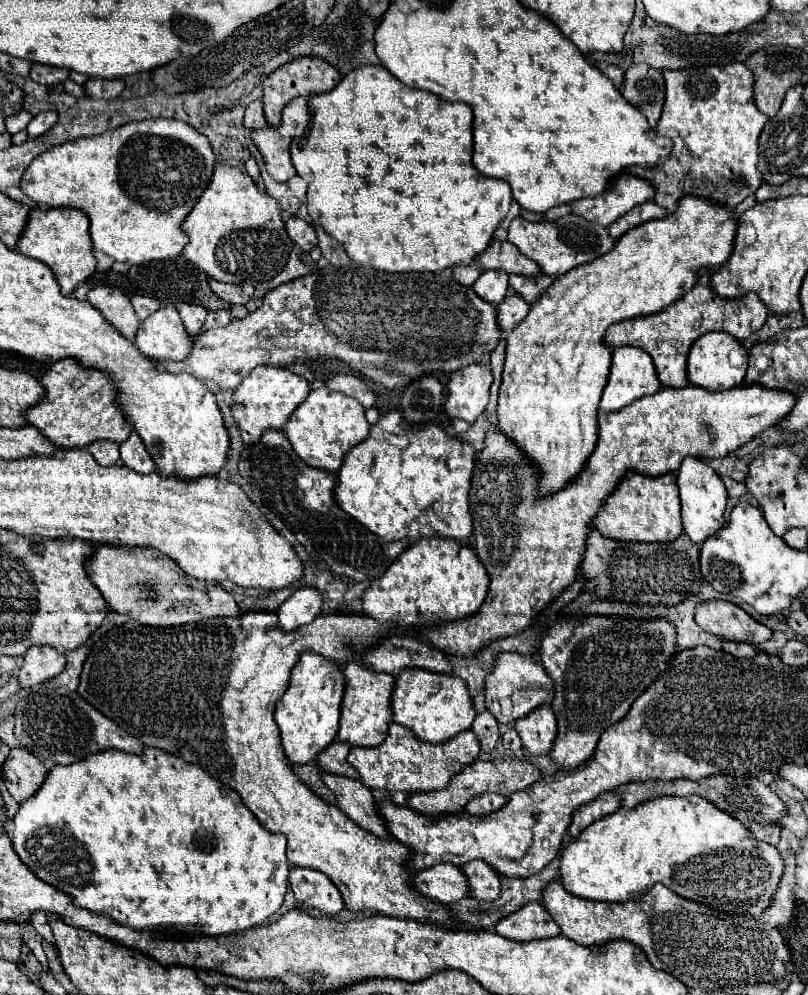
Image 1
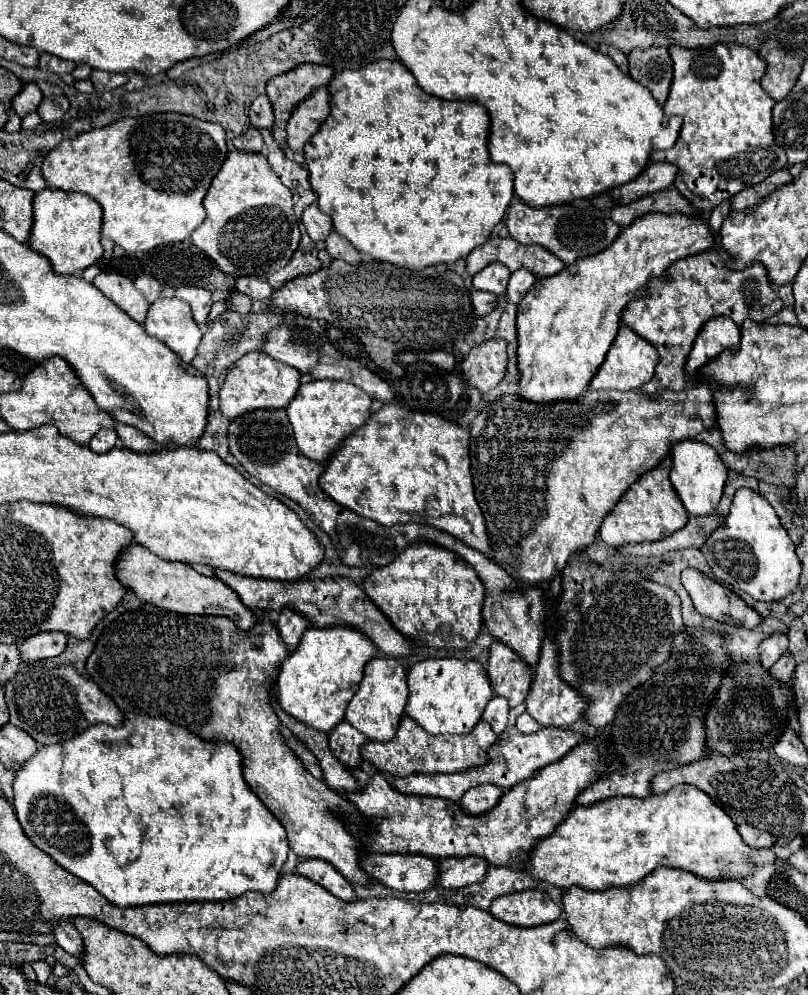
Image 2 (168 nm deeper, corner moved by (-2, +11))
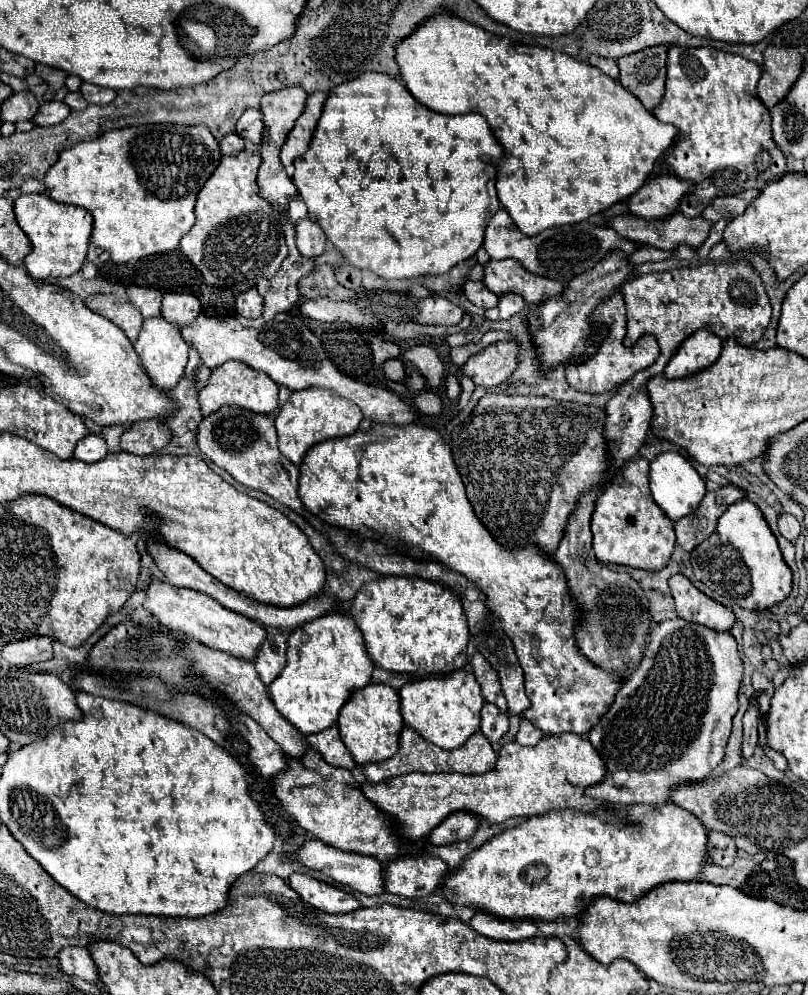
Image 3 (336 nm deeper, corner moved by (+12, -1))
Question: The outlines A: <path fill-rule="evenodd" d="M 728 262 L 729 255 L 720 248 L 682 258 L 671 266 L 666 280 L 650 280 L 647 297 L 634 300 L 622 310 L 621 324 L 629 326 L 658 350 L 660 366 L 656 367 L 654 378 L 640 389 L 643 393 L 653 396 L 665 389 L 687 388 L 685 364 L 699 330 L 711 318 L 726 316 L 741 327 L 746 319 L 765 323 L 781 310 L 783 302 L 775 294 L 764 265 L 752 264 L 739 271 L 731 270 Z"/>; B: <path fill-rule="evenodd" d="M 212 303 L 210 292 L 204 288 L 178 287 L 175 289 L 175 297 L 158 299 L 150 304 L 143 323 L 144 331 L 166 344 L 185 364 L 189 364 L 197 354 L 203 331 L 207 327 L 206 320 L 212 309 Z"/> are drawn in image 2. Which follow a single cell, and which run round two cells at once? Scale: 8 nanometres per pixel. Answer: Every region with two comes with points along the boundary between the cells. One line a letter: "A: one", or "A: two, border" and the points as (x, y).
A: one
B: two, border (175, 297), (184, 301), (189, 306), (193, 319), (203, 330)

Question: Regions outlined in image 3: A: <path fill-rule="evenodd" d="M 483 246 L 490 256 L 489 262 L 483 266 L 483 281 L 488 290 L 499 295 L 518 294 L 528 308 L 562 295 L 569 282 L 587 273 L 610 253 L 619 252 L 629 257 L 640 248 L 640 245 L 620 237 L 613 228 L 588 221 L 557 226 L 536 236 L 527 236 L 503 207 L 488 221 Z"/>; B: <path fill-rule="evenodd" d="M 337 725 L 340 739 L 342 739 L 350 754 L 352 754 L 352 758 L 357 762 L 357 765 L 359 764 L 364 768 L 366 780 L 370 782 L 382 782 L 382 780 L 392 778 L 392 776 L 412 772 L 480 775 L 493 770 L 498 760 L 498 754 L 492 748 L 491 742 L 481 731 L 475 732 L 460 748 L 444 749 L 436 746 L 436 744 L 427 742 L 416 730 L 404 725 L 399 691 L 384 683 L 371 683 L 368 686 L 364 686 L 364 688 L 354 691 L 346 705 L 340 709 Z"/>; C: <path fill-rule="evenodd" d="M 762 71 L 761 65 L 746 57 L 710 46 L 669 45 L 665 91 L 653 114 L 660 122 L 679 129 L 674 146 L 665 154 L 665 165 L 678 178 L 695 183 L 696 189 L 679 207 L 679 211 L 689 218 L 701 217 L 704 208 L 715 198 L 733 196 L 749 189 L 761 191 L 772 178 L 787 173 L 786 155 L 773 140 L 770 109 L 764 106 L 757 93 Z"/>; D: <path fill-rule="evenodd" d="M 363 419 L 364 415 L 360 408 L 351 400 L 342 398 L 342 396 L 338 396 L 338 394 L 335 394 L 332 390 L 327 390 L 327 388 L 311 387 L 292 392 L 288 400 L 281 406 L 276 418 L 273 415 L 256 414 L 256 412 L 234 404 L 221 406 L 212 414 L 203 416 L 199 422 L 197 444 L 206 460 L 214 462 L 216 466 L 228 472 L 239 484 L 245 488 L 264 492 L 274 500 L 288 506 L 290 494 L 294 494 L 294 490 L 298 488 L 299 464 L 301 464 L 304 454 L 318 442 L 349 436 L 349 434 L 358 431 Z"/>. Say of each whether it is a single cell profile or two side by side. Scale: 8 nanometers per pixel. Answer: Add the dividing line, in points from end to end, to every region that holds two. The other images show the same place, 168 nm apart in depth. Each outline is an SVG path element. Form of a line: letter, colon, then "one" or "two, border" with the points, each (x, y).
A: two, border (490, 259), (513, 258), (527, 271), (546, 278), (557, 279), (565, 286)
B: two, border (405, 726), (399, 733), (398, 747), (392, 755), (381, 762), (368, 762), (363, 767)
C: one
D: two, border (275, 418), (274, 426), (277, 436), (277, 447), (288, 460), (298, 467)

